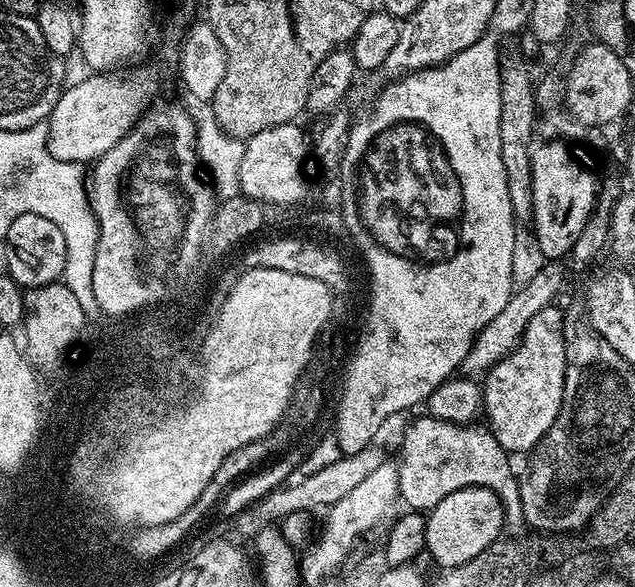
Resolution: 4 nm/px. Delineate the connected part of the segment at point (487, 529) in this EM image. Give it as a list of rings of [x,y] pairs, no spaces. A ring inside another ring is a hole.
[[[471,486],[449,493],[443,503],[428,510],[427,539],[425,548],[428,556],[433,556],[446,569],[475,559],[487,547],[494,545],[505,529],[504,508],[494,491],[483,486]]]

